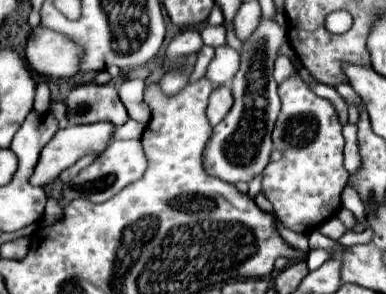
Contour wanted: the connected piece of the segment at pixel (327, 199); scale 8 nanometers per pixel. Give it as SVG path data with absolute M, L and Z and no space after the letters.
M294 67L294 73L280 83L280 99L282 99L282 111L276 121L276 127L272 131L274 149L280 149L284 157L278 163L270 163L262 173L262 193L272 203L274 213L284 225L296 233L310 233L318 229L324 221L328 221L332 215L336 215L342 207L340 195L342 189L348 183L348 171L342 163L342 151L344 151L344 137L342 137L342 125L338 121L338 115L328 99L322 99L312 93L310 85L300 77L300 69Z

